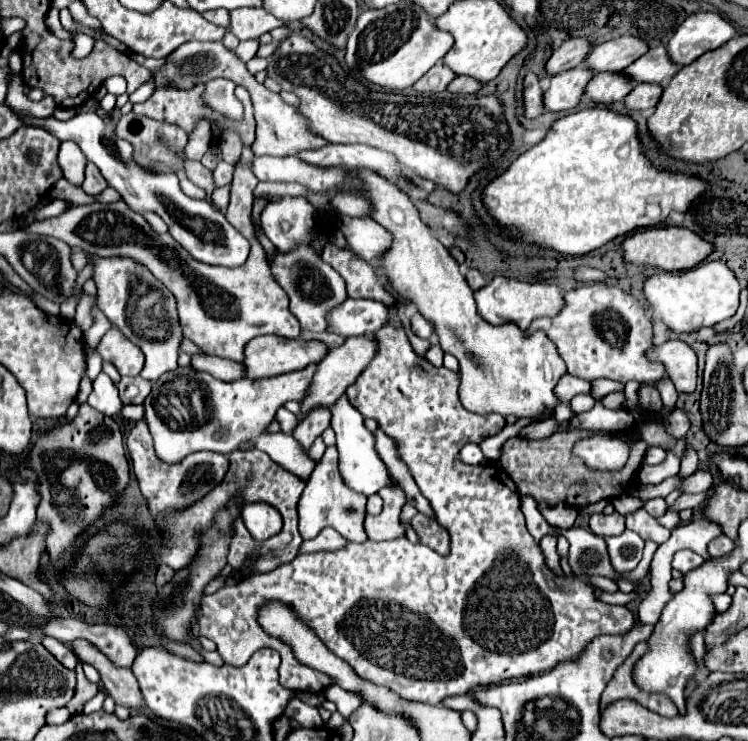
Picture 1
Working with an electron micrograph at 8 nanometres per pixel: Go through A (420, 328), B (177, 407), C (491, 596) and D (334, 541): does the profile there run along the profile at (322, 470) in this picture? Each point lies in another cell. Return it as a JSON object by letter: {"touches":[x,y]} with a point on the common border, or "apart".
{"A":"apart","B":{"touches":[311,472]},"C":{"touches":[357,542]},"D":{"touches":[333,529]}}

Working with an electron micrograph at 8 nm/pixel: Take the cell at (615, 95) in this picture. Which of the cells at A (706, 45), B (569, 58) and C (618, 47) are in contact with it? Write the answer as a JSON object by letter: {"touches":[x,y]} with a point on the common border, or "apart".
{"A":"apart","B":"apart","C":{"touches":[608,72]}}

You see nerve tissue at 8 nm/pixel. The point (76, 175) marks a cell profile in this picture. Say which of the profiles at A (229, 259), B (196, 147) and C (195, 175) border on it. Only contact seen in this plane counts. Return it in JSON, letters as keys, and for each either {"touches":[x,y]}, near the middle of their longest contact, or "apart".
{"A":{"touches":[77,145]},"B":"apart","C":"apart"}

